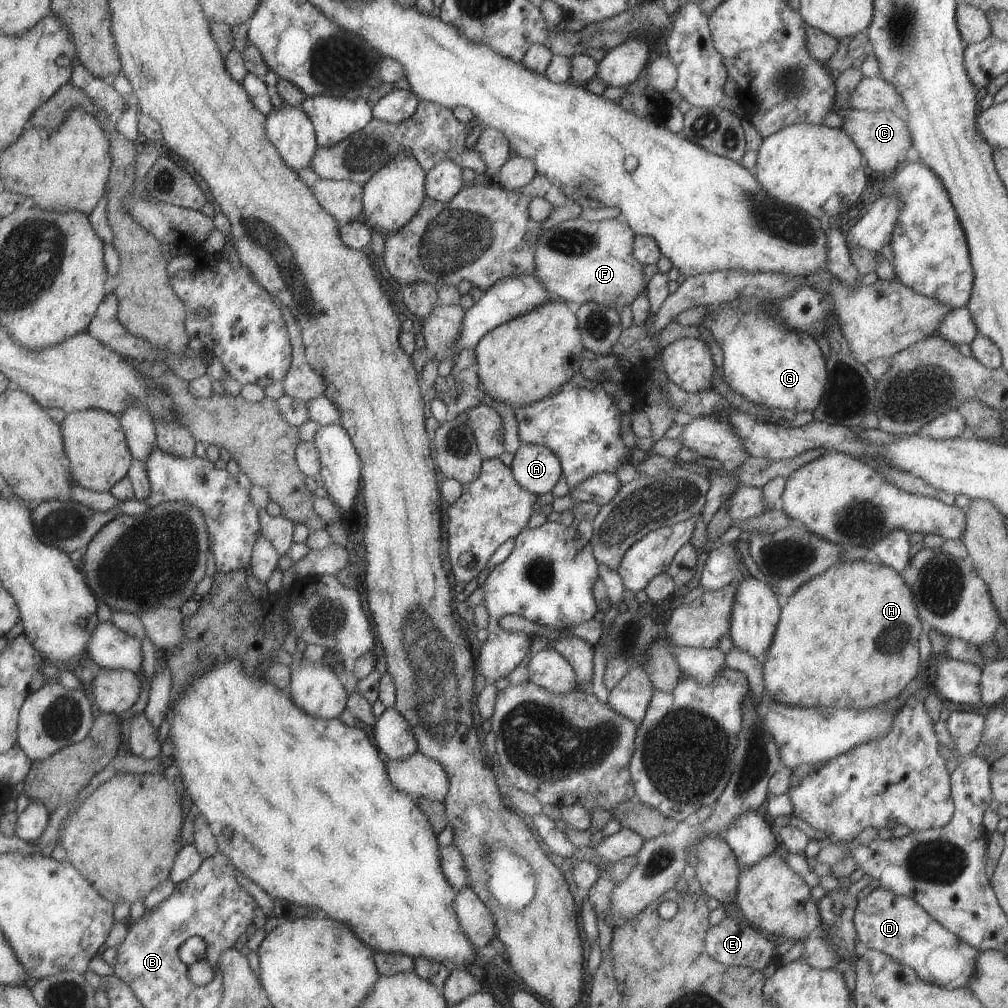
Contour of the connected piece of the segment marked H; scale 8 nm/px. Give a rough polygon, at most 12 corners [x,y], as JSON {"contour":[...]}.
{"contour":[[831,565],[783,598],[784,705],[862,709],[920,670],[897,571]]}

